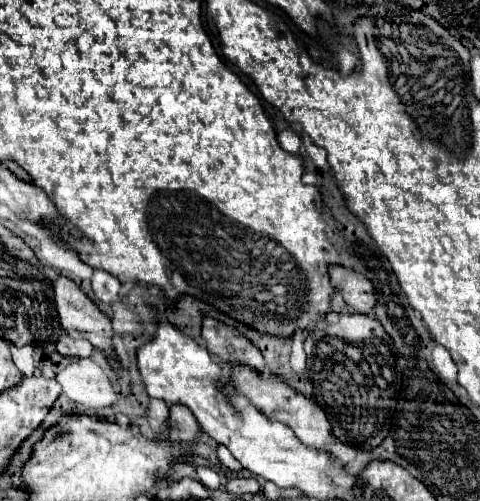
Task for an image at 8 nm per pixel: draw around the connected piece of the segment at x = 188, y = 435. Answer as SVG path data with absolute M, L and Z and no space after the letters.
M170 405L168 421L170 421L170 427L172 427L174 439L178 439L180 443L186 443L186 445L196 441L200 425L186 405Z

